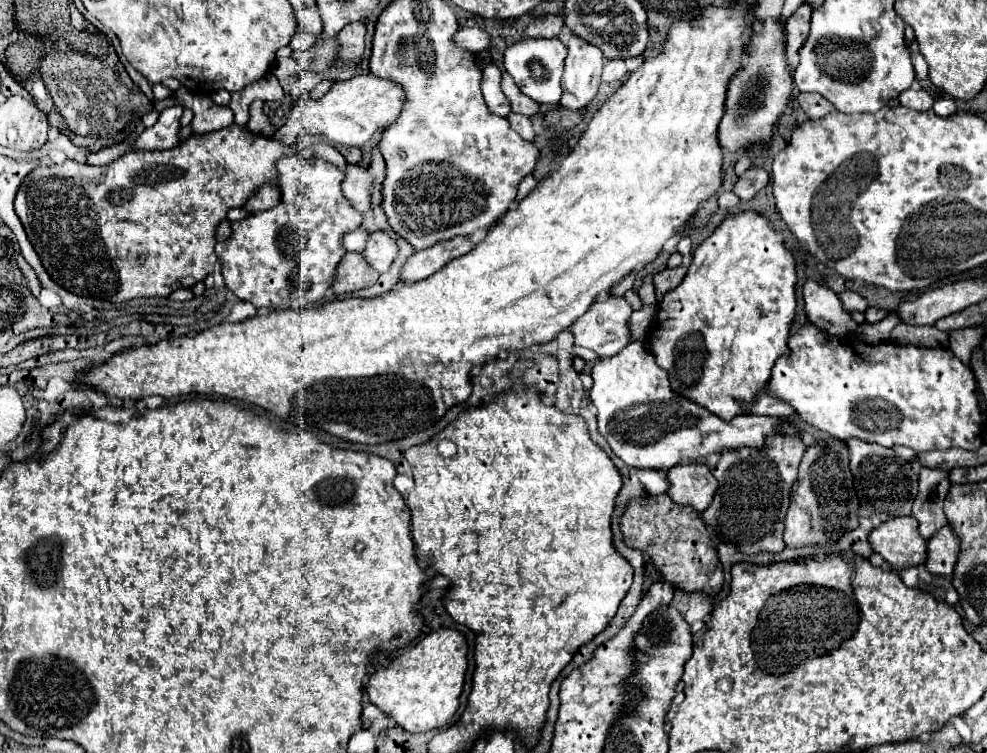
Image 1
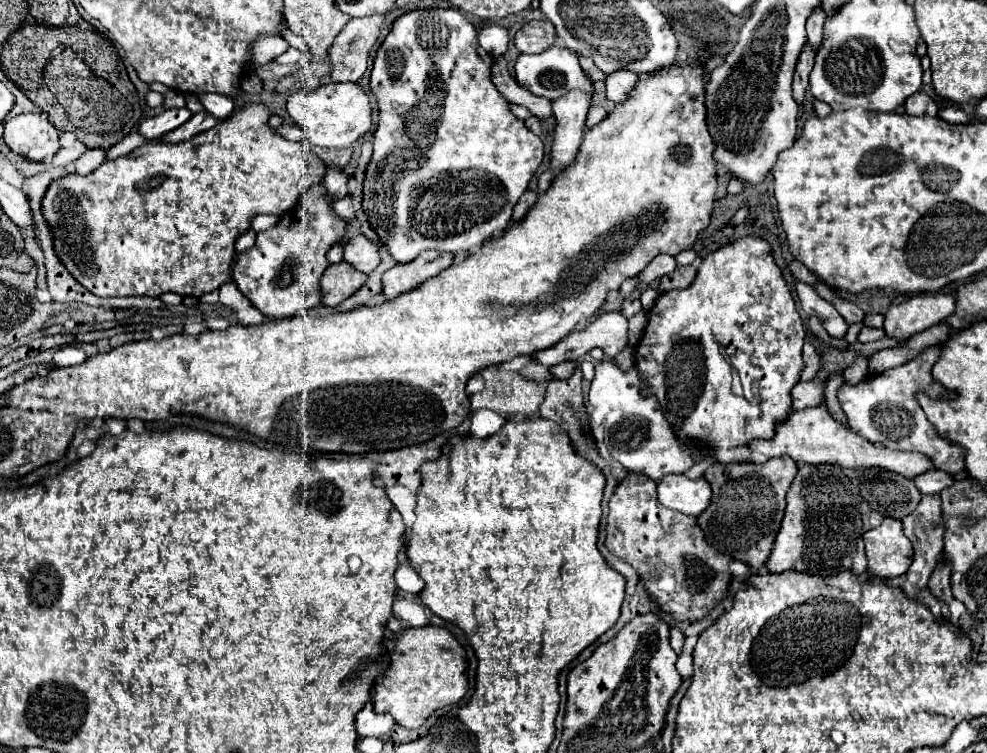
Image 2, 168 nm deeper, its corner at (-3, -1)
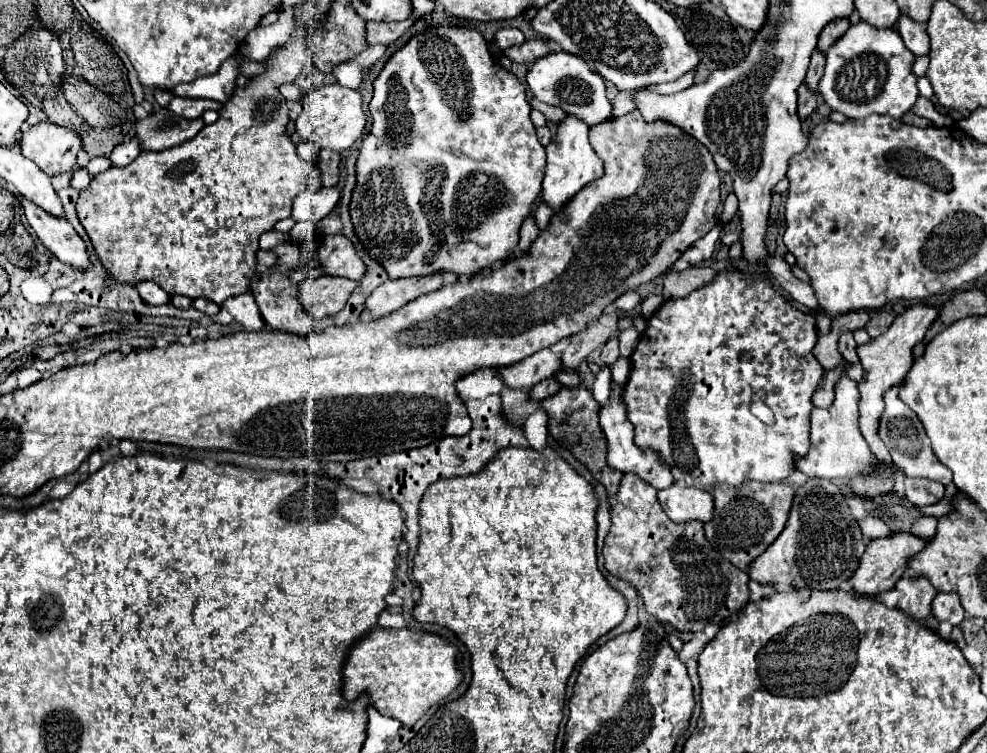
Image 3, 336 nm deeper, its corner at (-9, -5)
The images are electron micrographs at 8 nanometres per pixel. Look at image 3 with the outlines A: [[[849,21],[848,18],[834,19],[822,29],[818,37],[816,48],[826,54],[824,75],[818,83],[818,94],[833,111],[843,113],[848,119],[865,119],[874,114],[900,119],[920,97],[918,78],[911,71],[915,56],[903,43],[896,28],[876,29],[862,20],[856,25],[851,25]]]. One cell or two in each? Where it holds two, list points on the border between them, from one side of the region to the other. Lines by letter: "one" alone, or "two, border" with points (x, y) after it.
A: two, border (850, 24), (838, 39), (825, 53)

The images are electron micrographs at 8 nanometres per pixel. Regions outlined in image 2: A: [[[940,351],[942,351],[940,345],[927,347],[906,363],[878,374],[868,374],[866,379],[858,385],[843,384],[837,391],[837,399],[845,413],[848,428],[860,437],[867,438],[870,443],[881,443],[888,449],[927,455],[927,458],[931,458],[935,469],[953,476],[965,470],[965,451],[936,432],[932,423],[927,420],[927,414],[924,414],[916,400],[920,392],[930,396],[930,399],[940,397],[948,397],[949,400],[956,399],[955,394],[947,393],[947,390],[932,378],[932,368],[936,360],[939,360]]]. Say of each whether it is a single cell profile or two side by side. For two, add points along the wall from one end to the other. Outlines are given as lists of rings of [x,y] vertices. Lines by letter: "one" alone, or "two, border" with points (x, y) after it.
A: one

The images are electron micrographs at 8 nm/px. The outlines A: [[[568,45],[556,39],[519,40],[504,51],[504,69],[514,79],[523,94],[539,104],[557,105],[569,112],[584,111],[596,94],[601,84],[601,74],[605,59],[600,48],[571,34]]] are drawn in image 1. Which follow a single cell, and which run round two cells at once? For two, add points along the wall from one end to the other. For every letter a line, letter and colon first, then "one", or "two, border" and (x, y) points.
A: two, border (567, 46), (560, 78), (560, 96), (557, 104)

